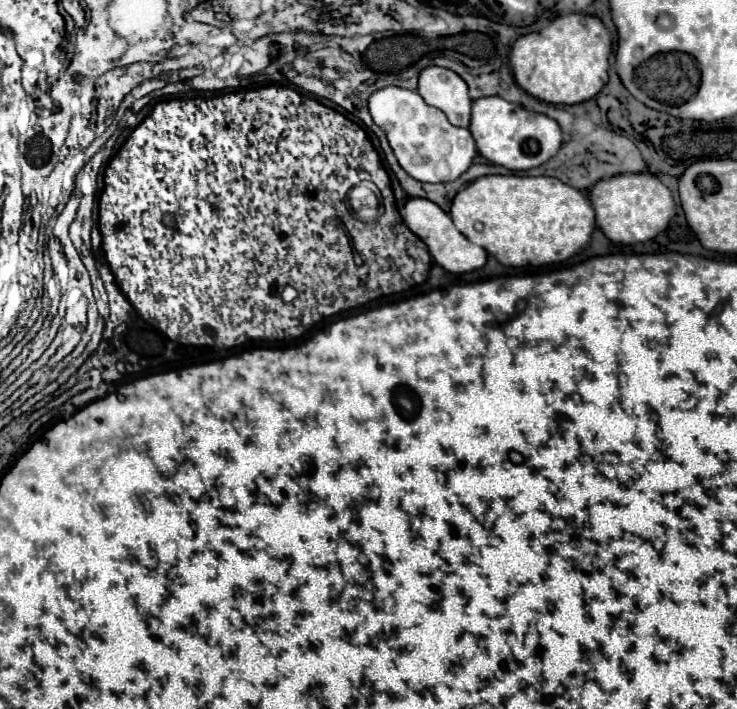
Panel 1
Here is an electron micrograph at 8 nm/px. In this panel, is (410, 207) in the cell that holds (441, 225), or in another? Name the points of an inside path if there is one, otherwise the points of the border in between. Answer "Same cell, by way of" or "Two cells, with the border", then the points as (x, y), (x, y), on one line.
Same cell, by way of (425, 223)

